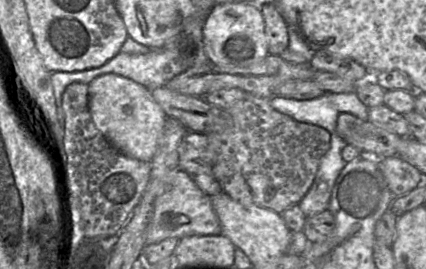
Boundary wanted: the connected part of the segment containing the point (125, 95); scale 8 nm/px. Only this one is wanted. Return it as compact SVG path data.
M107 73L96 77L88 84L89 109L98 130L124 154L143 161L152 160L159 143L167 115L154 100L150 89L126 77Z

